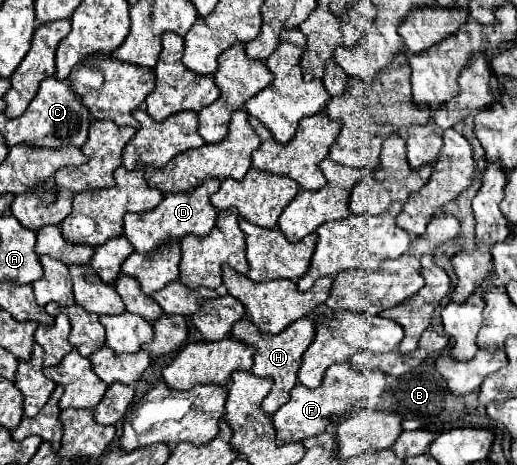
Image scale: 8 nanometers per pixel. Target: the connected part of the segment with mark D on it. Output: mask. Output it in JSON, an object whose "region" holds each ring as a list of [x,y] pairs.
{"region":[[[209,178],[191,192],[165,192],[163,200],[157,208],[149,212],[137,212],[137,214],[127,214],[123,220],[123,234],[127,240],[135,246],[137,252],[149,252],[155,250],[159,244],[163,244],[167,238],[179,240],[185,234],[197,234],[205,236],[209,230],[215,226],[217,210],[211,206],[209,196],[217,192],[221,186],[221,180]]]}

